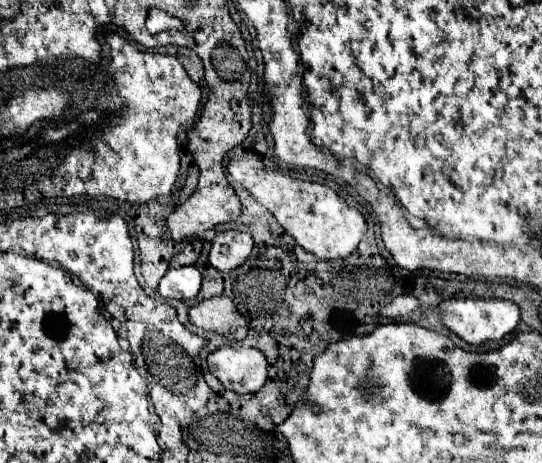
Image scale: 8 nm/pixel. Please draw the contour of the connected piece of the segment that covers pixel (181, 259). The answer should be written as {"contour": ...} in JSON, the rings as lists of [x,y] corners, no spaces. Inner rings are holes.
{"contour":[[[192,240],[192,242],[188,242],[188,246],[182,250],[182,252],[178,252],[172,260],[170,260],[170,266],[172,268],[182,268],[182,266],[192,266],[194,262],[196,262],[196,258],[200,256],[200,250],[202,250],[202,240]]]}

